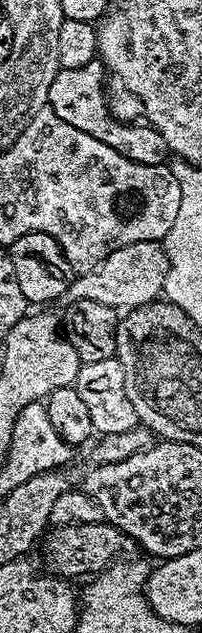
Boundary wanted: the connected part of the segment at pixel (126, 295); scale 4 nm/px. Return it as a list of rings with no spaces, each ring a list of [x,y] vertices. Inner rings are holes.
[[[137,241],[133,245],[125,245],[109,253],[109,257],[105,257],[105,261],[98,263],[89,273],[76,277],[71,282],[65,299],[67,303],[88,299],[116,309],[140,307],[156,302],[163,295],[165,277],[169,277],[166,246],[162,242]]]

